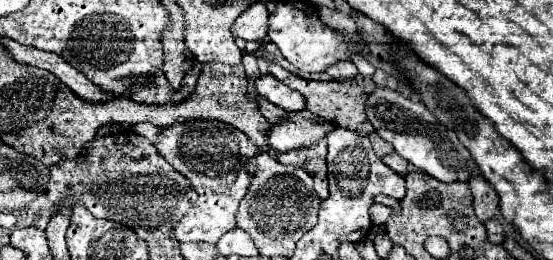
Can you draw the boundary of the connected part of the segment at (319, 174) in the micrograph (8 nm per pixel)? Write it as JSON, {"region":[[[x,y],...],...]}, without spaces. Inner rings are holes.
{"region":[[[326,141],[310,145],[308,149],[296,149],[288,153],[276,153],[276,161],[282,165],[294,165],[308,171],[314,179],[316,193],[320,199],[328,197],[328,179],[326,179]]]}

